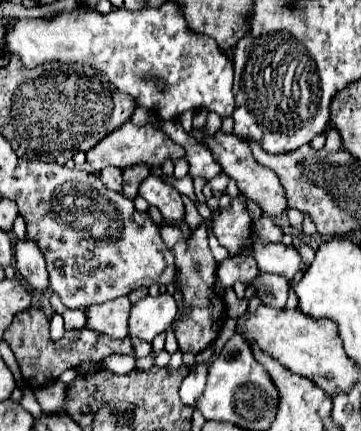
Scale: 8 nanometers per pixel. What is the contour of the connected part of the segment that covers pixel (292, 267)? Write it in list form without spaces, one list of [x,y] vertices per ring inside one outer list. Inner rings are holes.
[[[255,240],[255,260],[261,272],[271,272],[271,274],[281,274],[287,280],[291,280],[297,272],[305,272],[307,264],[303,262],[299,250],[291,244],[285,246],[281,242],[261,242]]]

